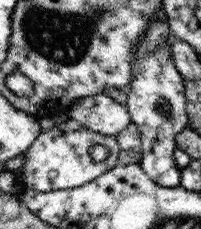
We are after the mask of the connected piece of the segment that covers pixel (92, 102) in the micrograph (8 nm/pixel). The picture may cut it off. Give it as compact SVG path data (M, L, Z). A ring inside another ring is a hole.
M103 93L74 99L70 119L95 133L113 136L132 122L127 107Z

